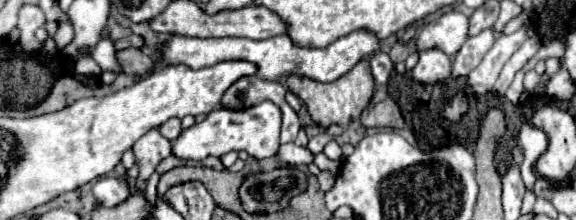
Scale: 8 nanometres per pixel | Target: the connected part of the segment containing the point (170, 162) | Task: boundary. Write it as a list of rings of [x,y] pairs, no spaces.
[[[170,155],[170,157],[166,157],[166,159],[162,159],[162,161],[158,163],[156,173],[166,173],[166,171],[170,171],[170,169],[174,169],[174,167],[180,167],[180,165],[196,165],[196,163],[184,161],[184,159],[176,157],[176,155]]]

